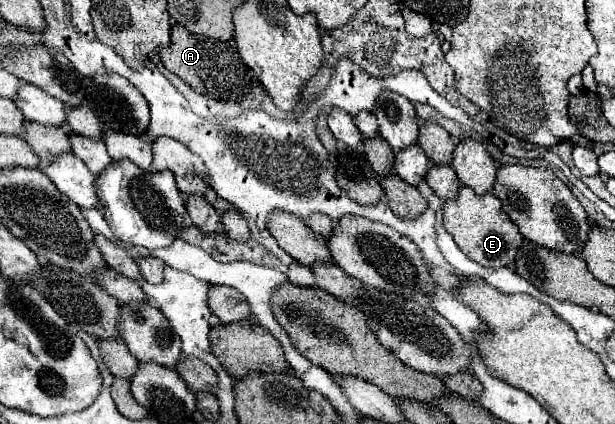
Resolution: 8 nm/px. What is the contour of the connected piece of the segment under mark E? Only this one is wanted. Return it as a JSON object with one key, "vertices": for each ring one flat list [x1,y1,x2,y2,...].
{"vertices":[[463,186,457,194,457,198,447,200,443,208,443,222,447,232,453,236,457,246,477,264,487,268,501,268,511,266,515,262,515,256,521,248,523,236,519,234,519,228,511,222,511,218,503,212,501,202,497,196,487,192,485,196,475,194,471,188]]}

